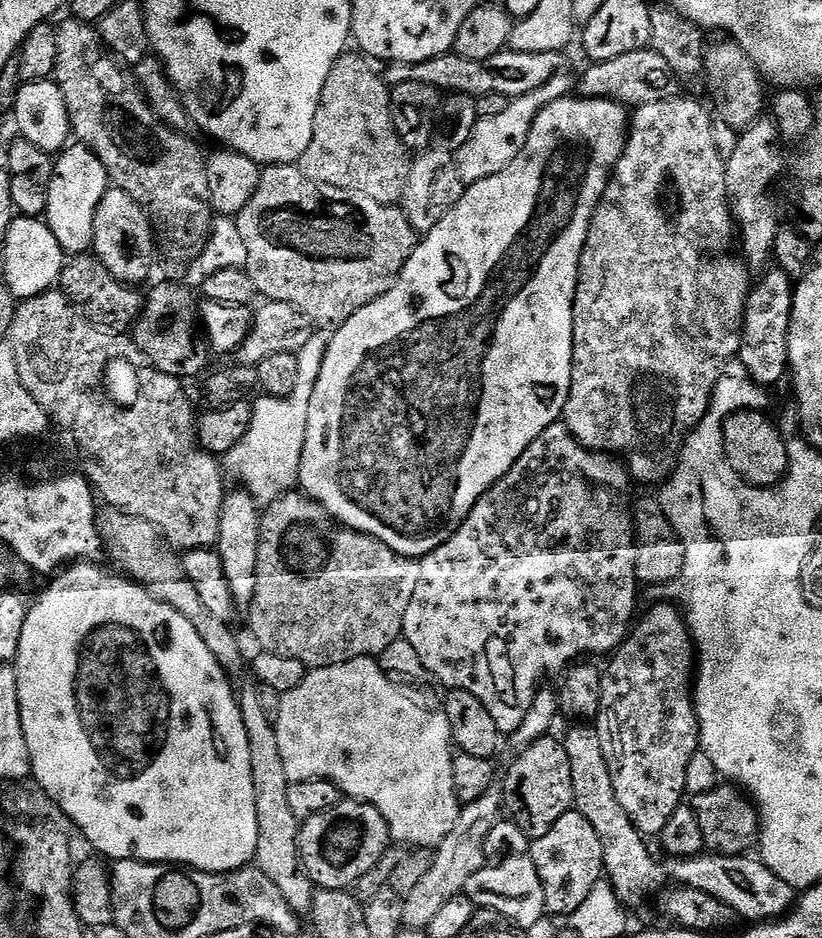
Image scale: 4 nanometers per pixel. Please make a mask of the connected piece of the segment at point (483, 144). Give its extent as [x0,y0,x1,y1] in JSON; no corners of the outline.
[454,70,573,185]

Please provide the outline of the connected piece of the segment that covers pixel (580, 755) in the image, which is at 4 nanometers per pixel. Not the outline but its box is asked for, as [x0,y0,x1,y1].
[562,724,662,909]

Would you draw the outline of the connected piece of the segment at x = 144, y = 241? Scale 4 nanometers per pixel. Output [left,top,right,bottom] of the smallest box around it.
[91,187,154,286]

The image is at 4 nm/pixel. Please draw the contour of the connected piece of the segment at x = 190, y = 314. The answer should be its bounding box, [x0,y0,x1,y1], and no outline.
[130,282,205,377]

